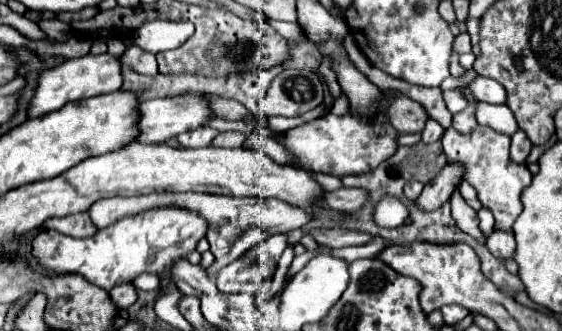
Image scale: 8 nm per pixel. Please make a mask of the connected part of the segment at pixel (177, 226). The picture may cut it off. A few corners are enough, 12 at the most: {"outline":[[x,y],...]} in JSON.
{"outline":[[157,207],[95,237],[43,231],[43,269],[77,273],[109,291],[145,271],[167,277],[209,223]]}

